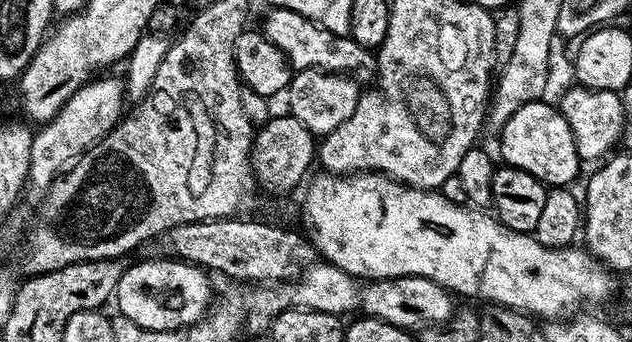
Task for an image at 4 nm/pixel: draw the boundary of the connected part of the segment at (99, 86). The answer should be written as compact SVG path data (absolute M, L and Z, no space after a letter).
M95 77L80 89L76 89L76 93L68 97L68 101L56 113L56 117L52 117L34 131L28 165L29 190L45 193L74 160L79 159L93 143L102 140L120 121L124 113L123 80L102 78L106 77Z

